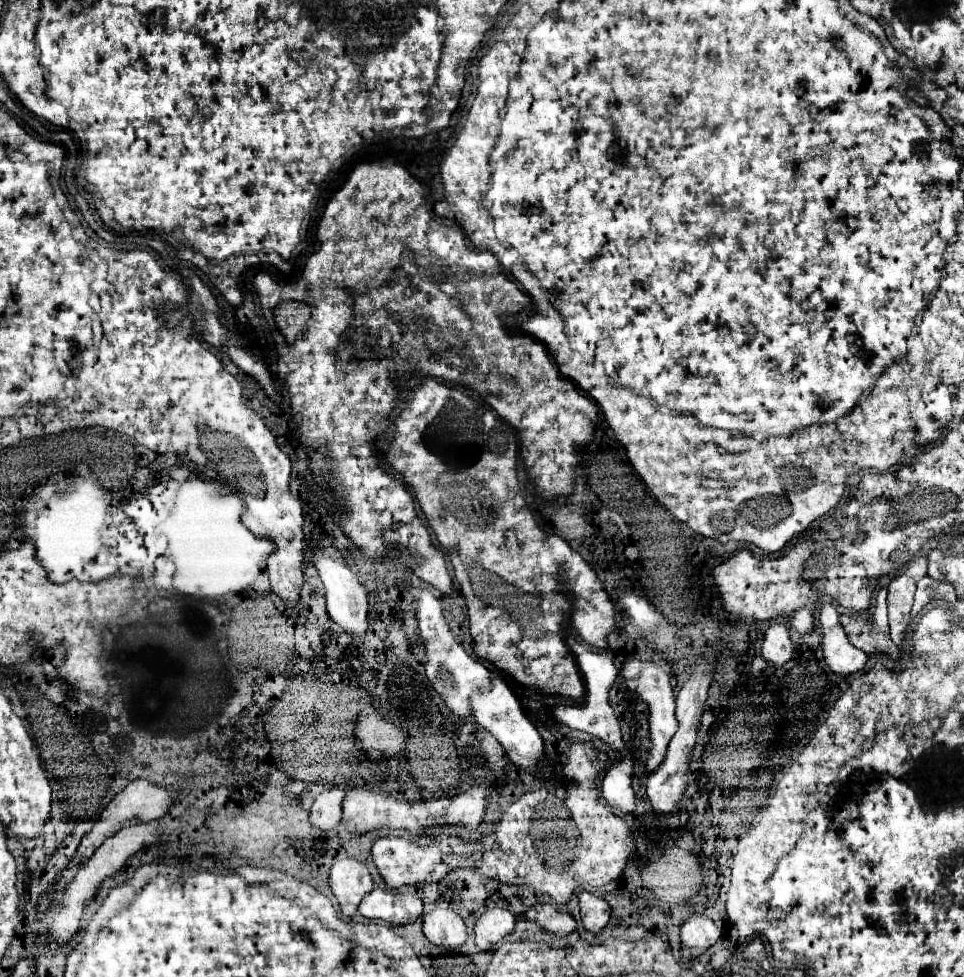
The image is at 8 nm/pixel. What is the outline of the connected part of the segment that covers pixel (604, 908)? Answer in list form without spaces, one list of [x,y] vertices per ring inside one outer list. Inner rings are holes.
[[[582,892],[578,898],[580,898],[580,912],[582,912],[584,928],[592,934],[598,934],[610,920],[608,902],[602,896],[590,894],[590,892]]]

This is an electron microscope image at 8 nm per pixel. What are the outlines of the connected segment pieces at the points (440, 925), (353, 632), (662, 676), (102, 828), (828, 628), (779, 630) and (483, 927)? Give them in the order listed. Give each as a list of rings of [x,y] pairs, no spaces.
[[[434,910],[424,916],[424,934],[444,952],[454,952],[466,942],[464,920],[454,910]]]
[[[312,554],[312,562],[324,582],[326,588],[326,606],[330,618],[352,638],[352,640],[364,640],[368,632],[368,594],[358,582],[356,574],[350,572],[350,568],[340,560],[338,554]]]
[[[630,656],[624,662],[622,676],[624,676],[628,688],[634,690],[648,704],[648,710],[650,710],[650,718],[648,718],[648,724],[650,724],[650,746],[648,746],[648,750],[650,752],[648,752],[648,760],[646,760],[646,774],[652,774],[660,768],[662,760],[666,758],[668,742],[678,730],[678,720],[674,716],[676,704],[674,704],[674,694],[672,694],[672,688],[670,688],[670,676],[660,666],[656,666],[652,662],[640,662],[634,656]]]
[[[134,780],[130,782],[120,794],[116,794],[110,804],[100,812],[98,820],[94,822],[92,830],[84,834],[84,838],[80,840],[80,846],[72,858],[74,864],[80,864],[82,860],[88,860],[96,848],[102,846],[102,842],[110,836],[114,836],[116,832],[120,832],[124,826],[134,826],[134,824],[140,824],[140,822],[152,822],[152,820],[158,820],[160,816],[164,816],[164,812],[168,810],[170,802],[174,800],[176,792],[172,790],[166,790],[162,786],[154,786],[150,784],[148,780]]]
[[[824,602],[818,614],[820,628],[822,628],[822,648],[824,648],[824,660],[828,668],[838,676],[850,676],[854,672],[860,672],[868,660],[866,652],[854,648],[838,620],[838,612],[830,602]]]
[[[772,624],[764,634],[762,658],[774,666],[784,666],[792,658],[792,642],[784,624]]]
[[[492,908],[482,914],[474,926],[476,946],[480,952],[492,952],[494,946],[506,936],[512,934],[516,924],[516,916],[502,908]]]

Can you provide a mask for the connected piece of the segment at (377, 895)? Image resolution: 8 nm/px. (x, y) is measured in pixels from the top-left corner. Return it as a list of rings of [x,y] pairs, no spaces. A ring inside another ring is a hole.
[[[374,888],[358,906],[360,916],[388,924],[412,924],[422,916],[422,900],[414,888]]]

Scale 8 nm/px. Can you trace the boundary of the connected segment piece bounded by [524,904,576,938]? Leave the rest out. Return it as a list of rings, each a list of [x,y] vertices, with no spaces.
[[[538,904],[538,906],[532,906],[526,914],[524,914],[526,920],[538,924],[538,928],[546,930],[546,932],[552,932],[554,936],[568,936],[570,932],[576,930],[576,920],[570,916],[570,914],[562,914],[558,912],[554,906],[550,904]]]

